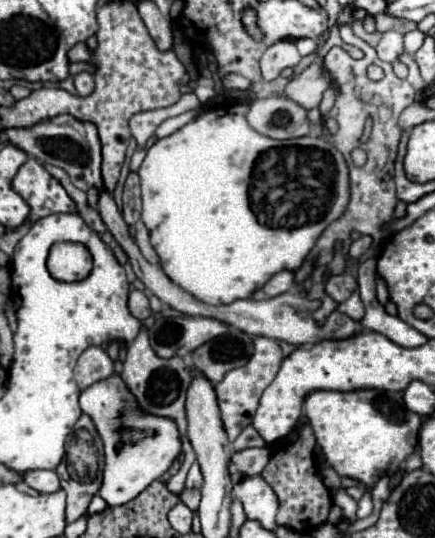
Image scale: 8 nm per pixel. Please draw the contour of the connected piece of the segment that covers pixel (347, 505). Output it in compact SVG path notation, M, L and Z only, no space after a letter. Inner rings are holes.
M338 488L338 490L336 490L334 502L342 508L342 516L344 516L346 520L350 520L350 522L356 520L356 506L358 506L358 502L356 502L354 498L350 498L344 488Z

